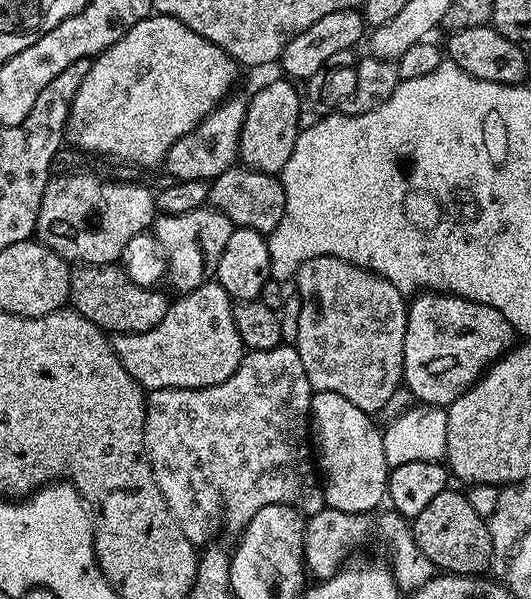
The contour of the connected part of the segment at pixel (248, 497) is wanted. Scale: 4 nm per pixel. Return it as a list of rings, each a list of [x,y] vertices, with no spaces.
[[[280,345],[264,351],[247,351],[233,377],[221,381],[221,385],[201,389],[174,387],[147,395],[143,430],[147,462],[167,508],[189,542],[210,544],[222,527],[242,533],[265,505],[293,507],[307,517],[325,506],[321,475],[309,446],[312,394],[294,346]]]

